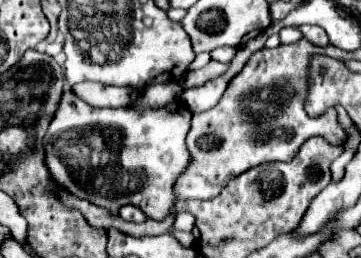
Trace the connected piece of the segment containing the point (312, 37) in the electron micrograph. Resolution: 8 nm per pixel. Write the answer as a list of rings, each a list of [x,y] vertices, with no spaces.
[[[304,27],[304,37],[310,43],[314,43],[316,47],[328,47],[328,43],[326,43],[326,31],[324,29],[306,29]]]

